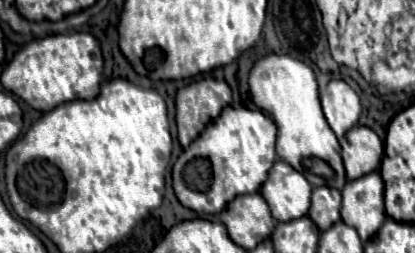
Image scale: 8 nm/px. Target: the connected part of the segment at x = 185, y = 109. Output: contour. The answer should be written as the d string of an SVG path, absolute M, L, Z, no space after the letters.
M202 78L178 89L176 125L178 141L186 149L200 131L232 103L231 89L224 80Z

